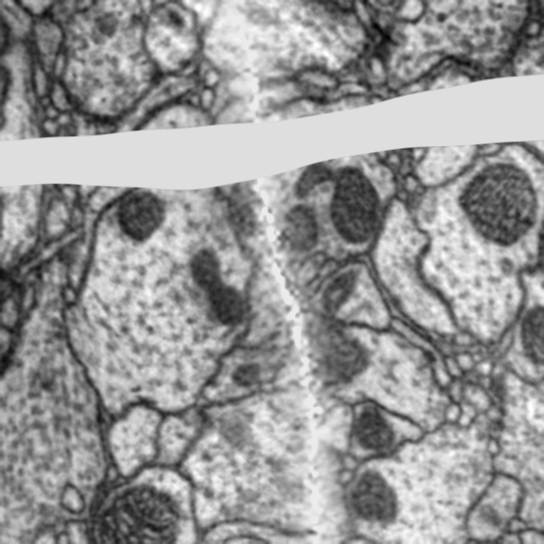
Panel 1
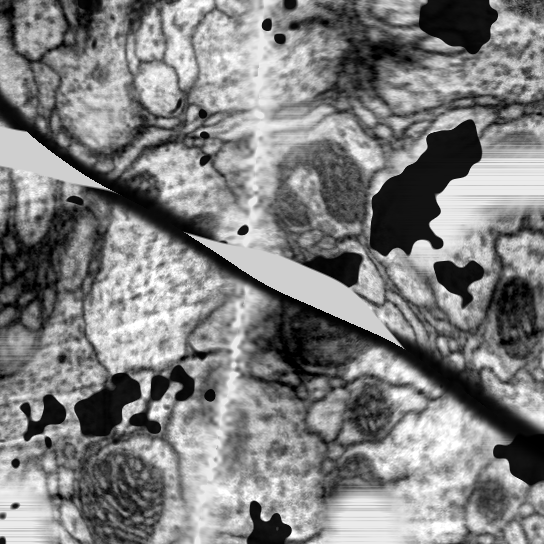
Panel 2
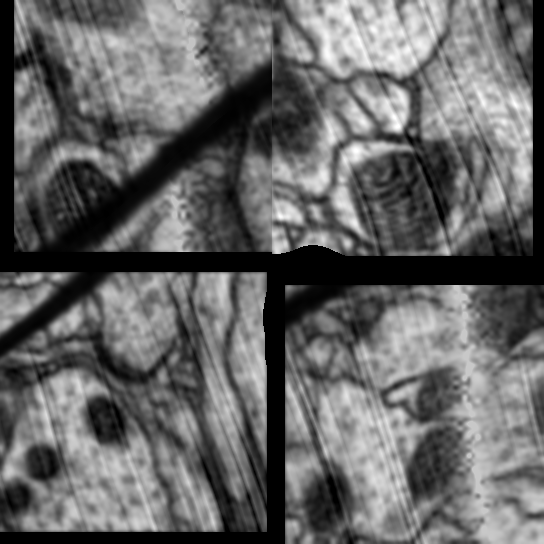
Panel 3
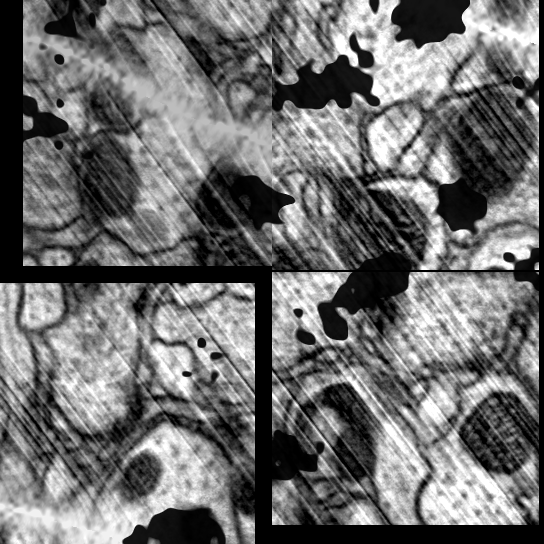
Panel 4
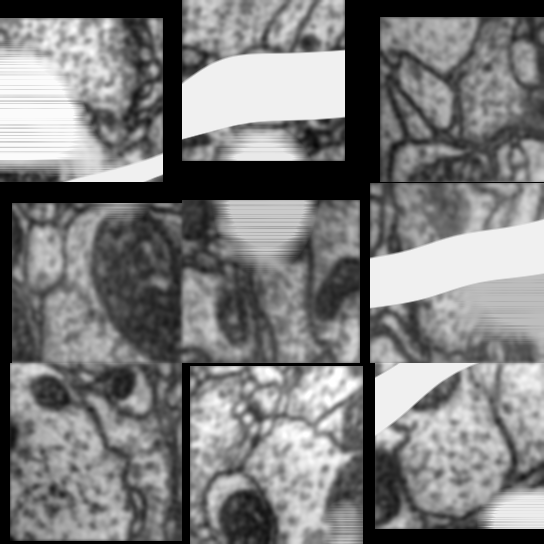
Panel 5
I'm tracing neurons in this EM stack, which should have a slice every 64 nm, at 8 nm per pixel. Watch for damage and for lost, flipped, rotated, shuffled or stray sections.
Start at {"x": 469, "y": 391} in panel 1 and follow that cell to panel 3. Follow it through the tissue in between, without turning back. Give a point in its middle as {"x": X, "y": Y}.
{"x": 319, "y": 355}

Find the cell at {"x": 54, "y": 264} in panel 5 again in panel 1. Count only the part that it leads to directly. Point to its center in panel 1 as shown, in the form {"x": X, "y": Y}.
{"x": 334, "y": 431}

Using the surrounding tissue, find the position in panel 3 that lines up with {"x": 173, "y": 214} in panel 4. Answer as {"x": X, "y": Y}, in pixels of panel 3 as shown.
{"x": 375, "y": 510}

